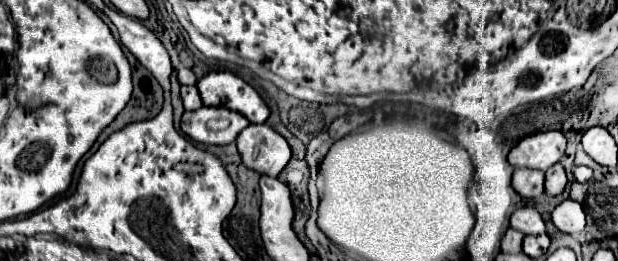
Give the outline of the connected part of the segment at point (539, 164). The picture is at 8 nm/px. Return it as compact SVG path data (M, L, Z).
M538 132L520 140L508 154L508 162L514 168L534 168L546 172L558 164L566 150L566 138L562 132Z

